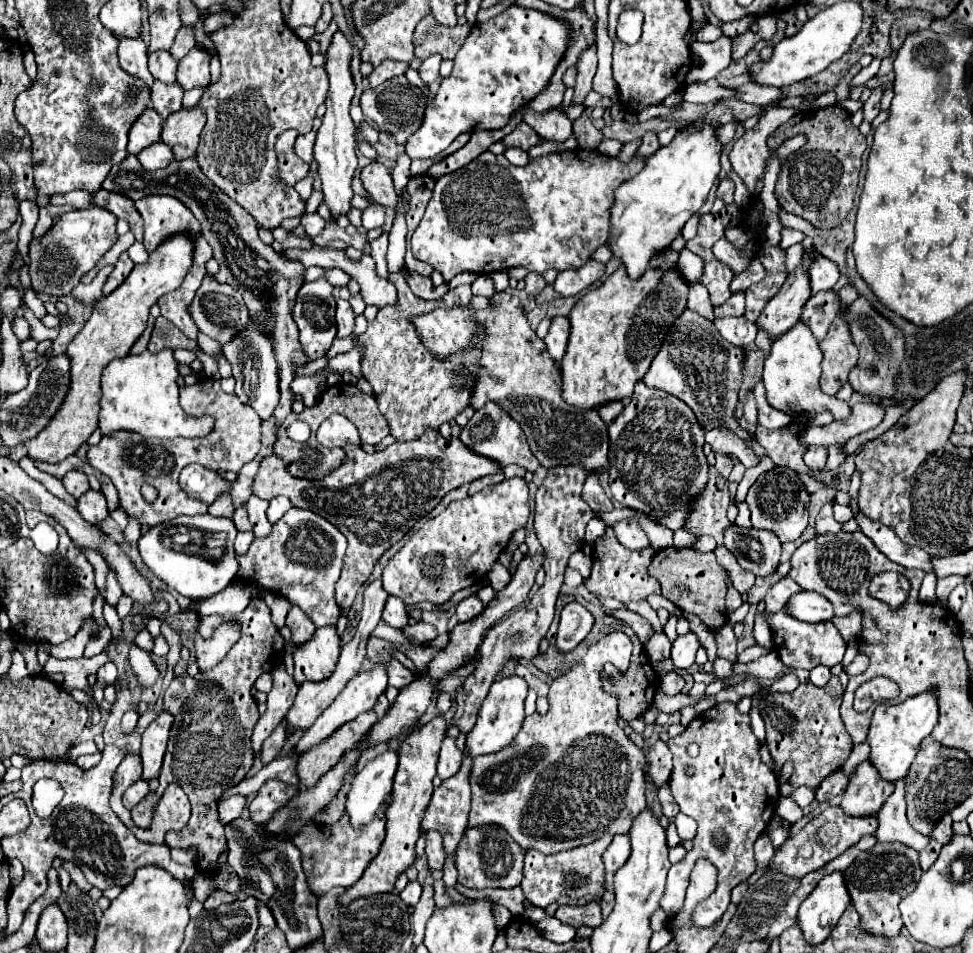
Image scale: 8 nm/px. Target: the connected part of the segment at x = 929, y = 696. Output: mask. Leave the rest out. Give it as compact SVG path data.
M931 691L909 697L899 705L879 705L875 709L869 725L869 733L867 733L867 743L871 747L869 761L873 761L873 767L879 771L881 779L895 783L909 771L909 765L913 763L919 751L921 739L931 735L933 727L937 725L937 717L939 717L937 697Z

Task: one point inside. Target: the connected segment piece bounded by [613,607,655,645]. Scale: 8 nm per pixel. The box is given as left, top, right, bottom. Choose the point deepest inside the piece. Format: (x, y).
(643, 630)

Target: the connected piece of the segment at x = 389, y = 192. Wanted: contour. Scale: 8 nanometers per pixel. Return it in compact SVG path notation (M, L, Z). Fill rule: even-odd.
M373 161L363 167L361 171L361 181L363 187L373 195L373 199L385 207L395 207L397 205L397 193L393 187L391 173L385 165Z

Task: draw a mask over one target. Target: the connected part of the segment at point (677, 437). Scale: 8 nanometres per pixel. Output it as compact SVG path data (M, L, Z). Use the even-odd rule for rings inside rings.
M639 381L629 405L609 425L609 487L613 497L671 531L681 529L693 499L707 483L709 465L703 455L703 435L693 411L681 399Z

